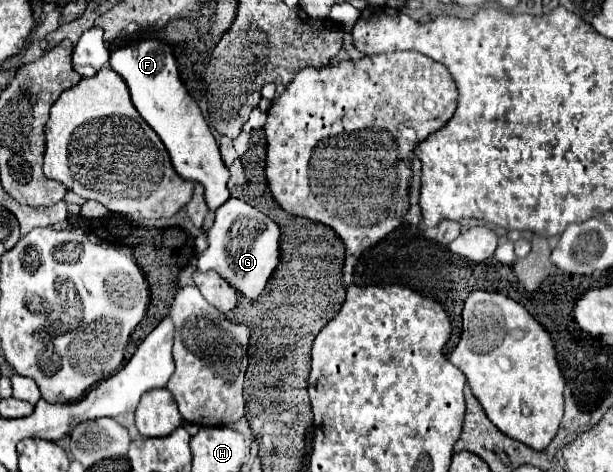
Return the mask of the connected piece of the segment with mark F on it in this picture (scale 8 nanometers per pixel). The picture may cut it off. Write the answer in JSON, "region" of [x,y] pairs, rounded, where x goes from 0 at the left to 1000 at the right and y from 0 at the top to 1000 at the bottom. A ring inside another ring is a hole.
{"region":[[[233,85],[217,97],[191,102],[181,110],[178,140],[201,161],[210,182],[214,212],[233,254],[256,280],[263,301],[269,305],[279,347],[285,364],[312,386],[325,386],[334,398],[334,432],[344,449],[351,449],[361,432],[374,424],[374,360],[361,335],[357,309],[328,242],[321,216],[302,191],[285,119],[276,110],[279,97],[259,85]]]}

